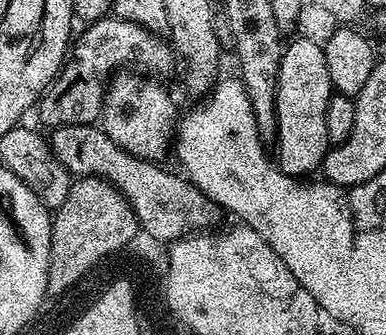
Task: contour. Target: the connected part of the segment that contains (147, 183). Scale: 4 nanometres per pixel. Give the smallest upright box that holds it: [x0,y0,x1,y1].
[49,125,221,244]

